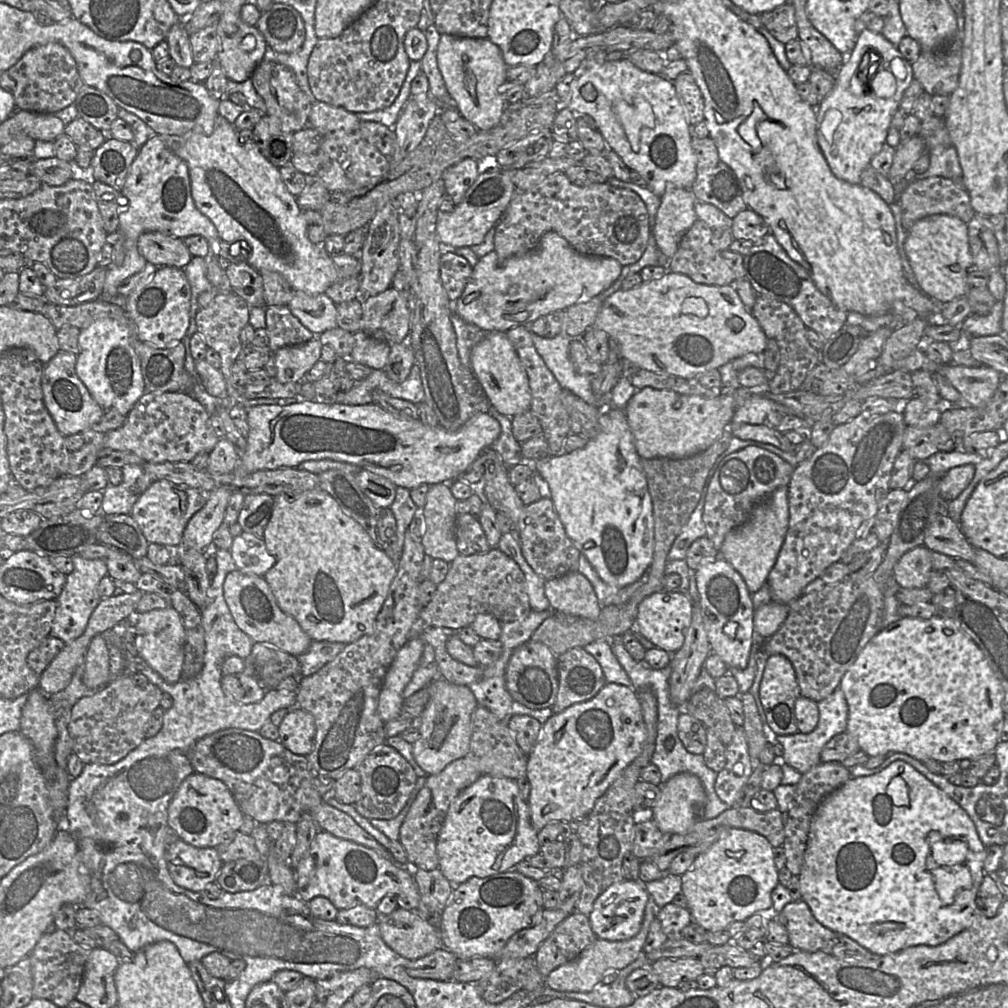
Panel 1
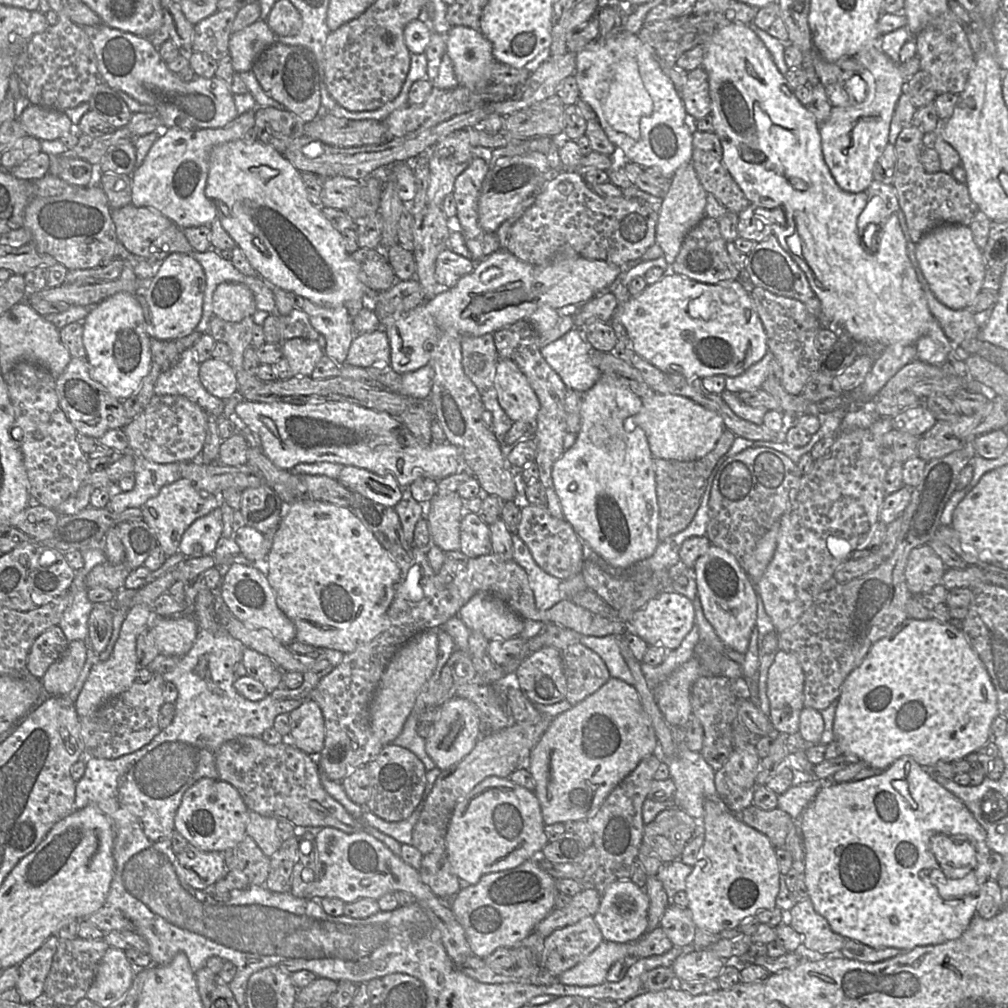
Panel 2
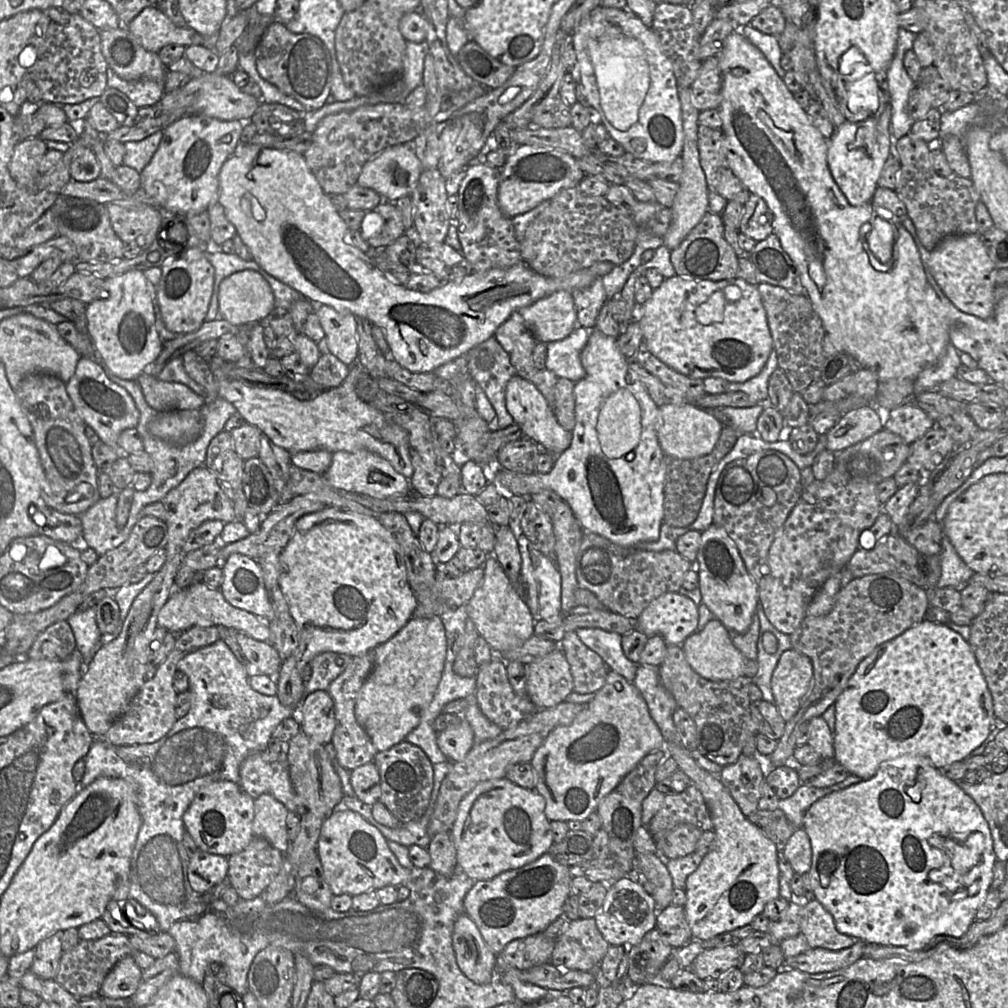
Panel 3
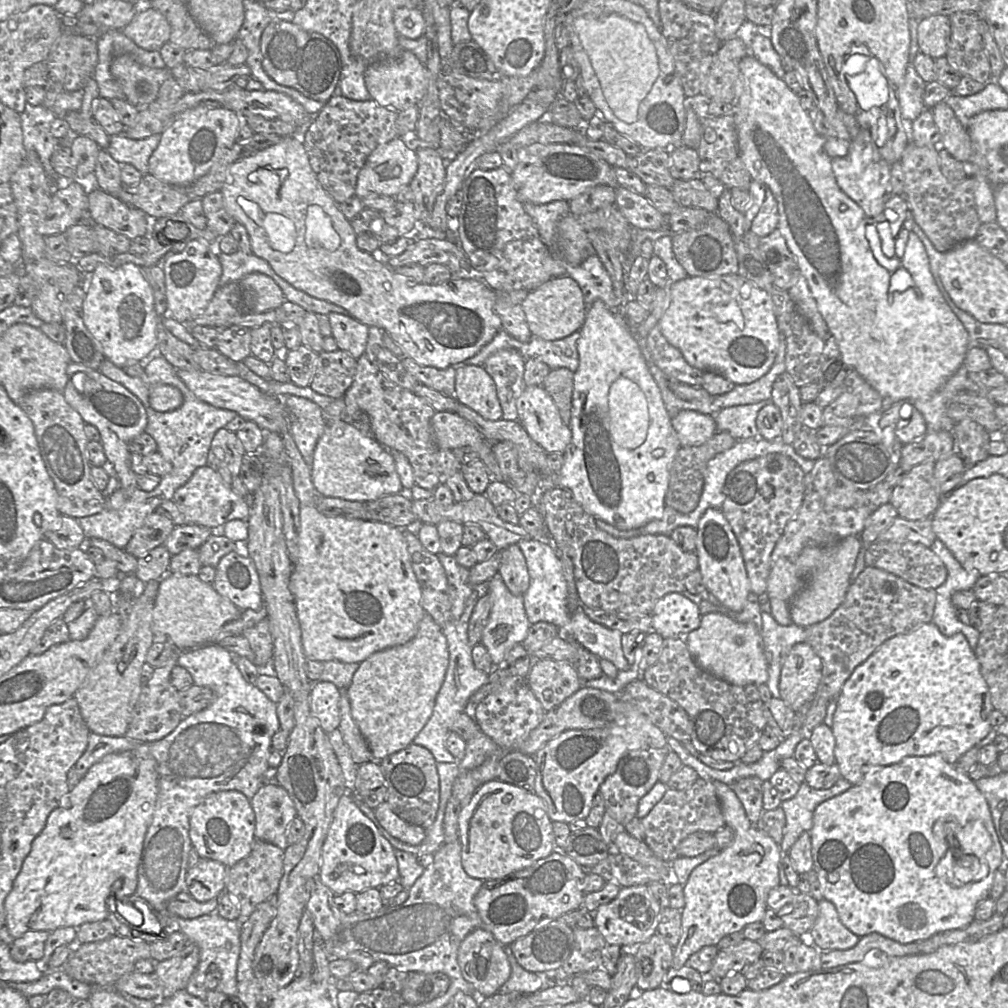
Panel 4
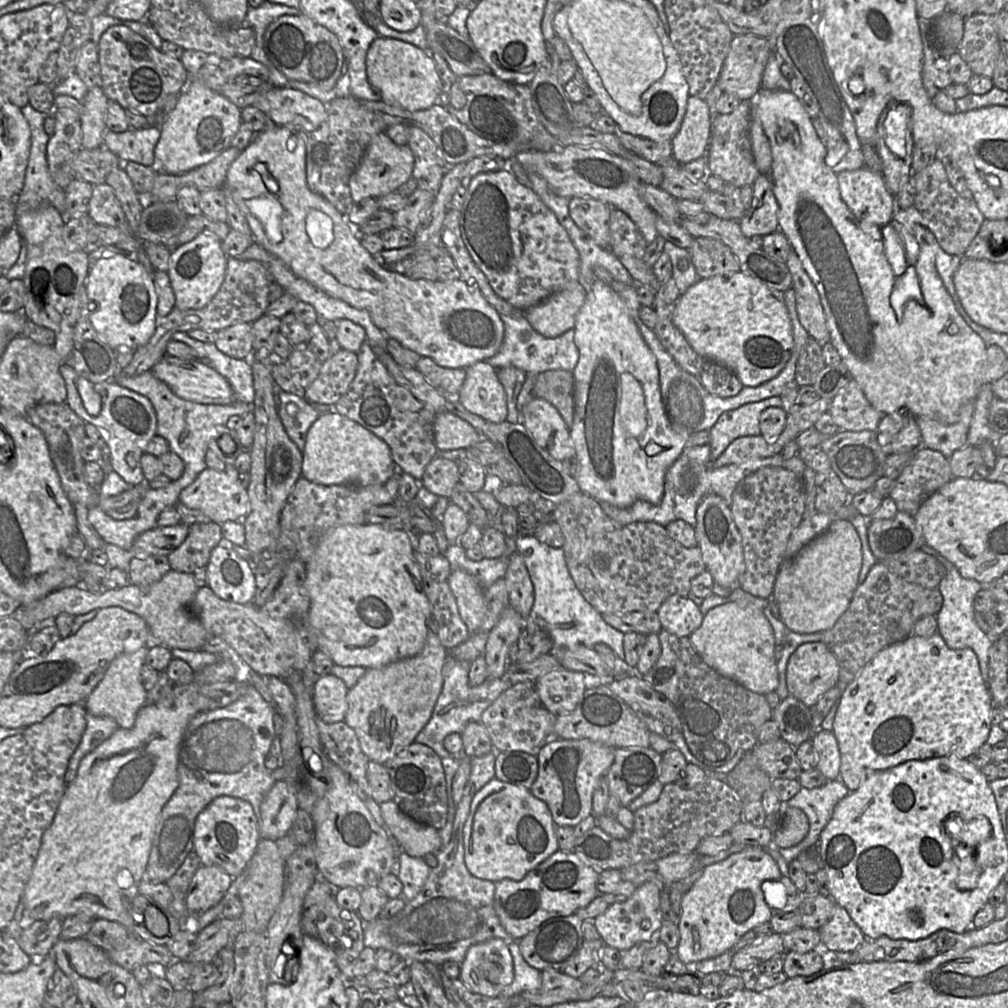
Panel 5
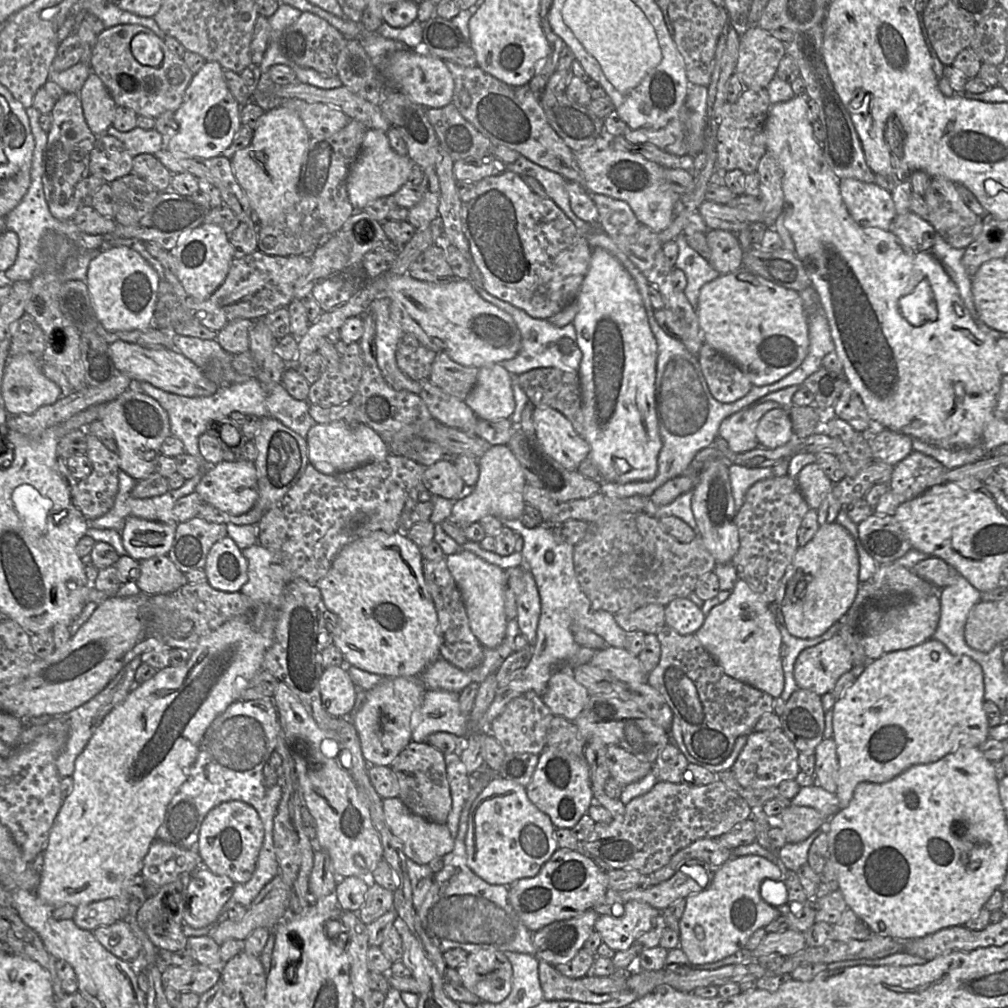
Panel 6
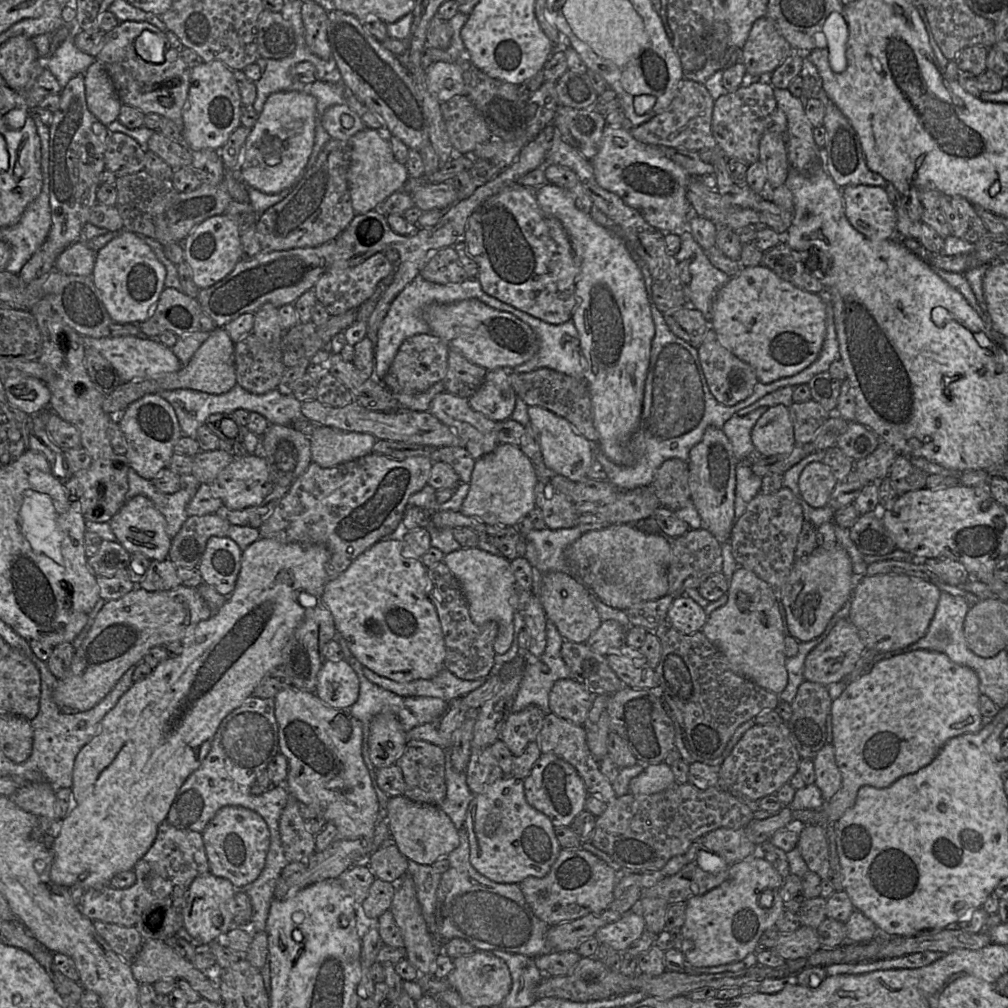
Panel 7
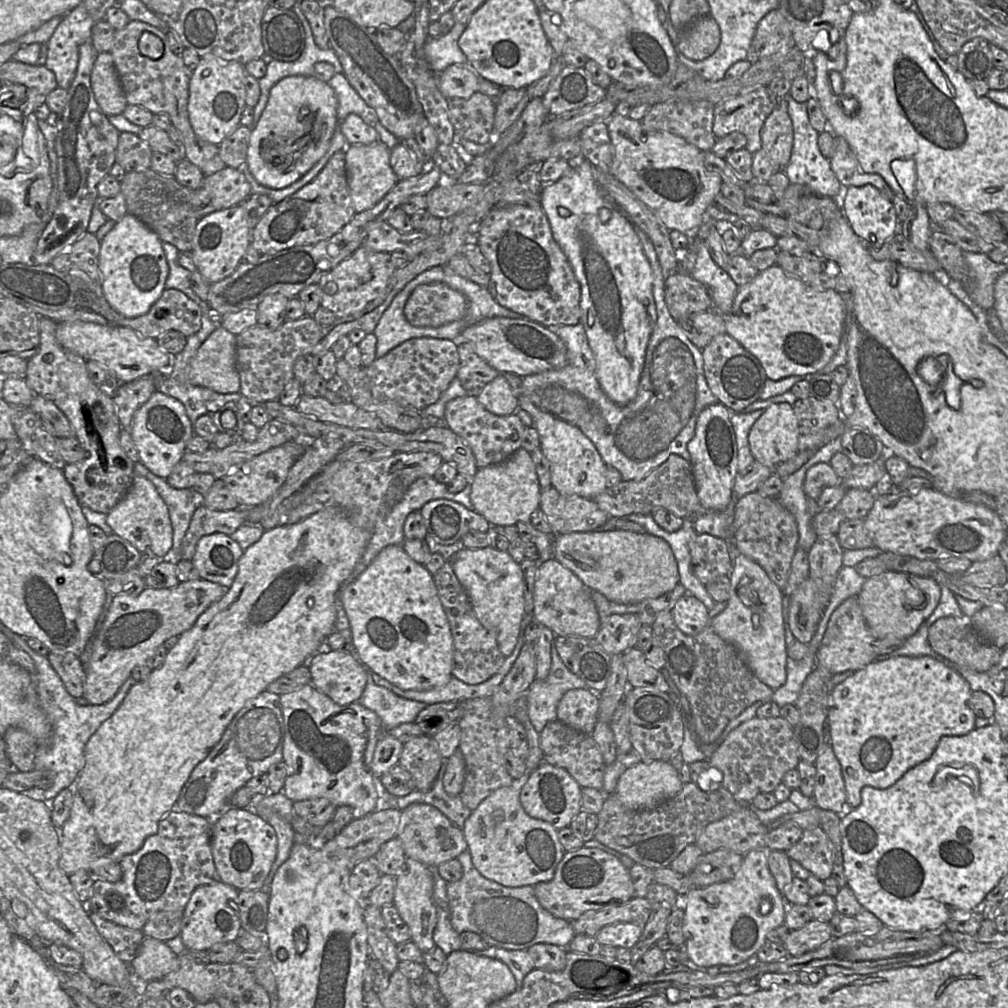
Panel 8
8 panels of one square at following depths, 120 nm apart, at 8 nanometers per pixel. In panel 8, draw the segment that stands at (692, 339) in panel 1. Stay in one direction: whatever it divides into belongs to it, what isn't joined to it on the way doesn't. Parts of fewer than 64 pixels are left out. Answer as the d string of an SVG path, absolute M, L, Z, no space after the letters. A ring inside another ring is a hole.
M773 265L738 288L731 311L723 316L726 333L760 361L768 379L780 380L792 375L803 377L816 373L831 360L840 344L846 305L837 291L813 288Z

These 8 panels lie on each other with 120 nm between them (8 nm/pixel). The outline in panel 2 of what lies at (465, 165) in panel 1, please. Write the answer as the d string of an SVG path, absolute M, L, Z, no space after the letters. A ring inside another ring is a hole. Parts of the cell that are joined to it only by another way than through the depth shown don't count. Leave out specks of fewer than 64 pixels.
M475 157L455 180L453 196L457 216L451 224L459 228L472 260L478 262L501 249L496 232L485 232L478 217L478 201L482 183L490 166L485 160Z

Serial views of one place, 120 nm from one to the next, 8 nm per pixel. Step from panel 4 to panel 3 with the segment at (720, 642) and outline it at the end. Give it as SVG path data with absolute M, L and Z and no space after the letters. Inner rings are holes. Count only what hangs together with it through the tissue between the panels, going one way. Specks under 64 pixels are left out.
M716 618L710 620L701 631L688 636L682 649L691 668L707 680L726 681L744 676L748 659L733 645L727 628Z

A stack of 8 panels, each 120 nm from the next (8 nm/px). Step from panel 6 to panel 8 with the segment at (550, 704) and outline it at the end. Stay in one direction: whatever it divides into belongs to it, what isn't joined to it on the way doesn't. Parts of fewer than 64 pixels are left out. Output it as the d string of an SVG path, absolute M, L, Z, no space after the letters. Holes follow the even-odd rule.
M590 689L567 691L557 706L557 719L566 725L591 734L598 721L599 698Z

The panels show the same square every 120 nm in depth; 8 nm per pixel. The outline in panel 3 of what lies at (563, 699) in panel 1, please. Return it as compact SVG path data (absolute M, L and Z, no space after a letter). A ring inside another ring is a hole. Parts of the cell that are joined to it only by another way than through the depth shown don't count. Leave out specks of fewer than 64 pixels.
M576 631L566 632L559 648L570 667L573 692L596 693L604 686L610 669L596 652L580 641Z

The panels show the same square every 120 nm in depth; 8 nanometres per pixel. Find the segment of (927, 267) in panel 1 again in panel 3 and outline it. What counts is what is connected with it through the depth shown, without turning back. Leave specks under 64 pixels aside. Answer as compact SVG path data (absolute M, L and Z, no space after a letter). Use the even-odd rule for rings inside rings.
M978 233L946 236L930 251L929 269L941 290L959 310L981 319L994 316L998 269Z

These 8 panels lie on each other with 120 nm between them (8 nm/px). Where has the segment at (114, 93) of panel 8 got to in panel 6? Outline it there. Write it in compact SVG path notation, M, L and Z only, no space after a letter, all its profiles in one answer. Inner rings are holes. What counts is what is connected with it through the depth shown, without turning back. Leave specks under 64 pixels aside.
M91 72L86 79L79 97L85 121L91 132L96 137L105 134L112 126L117 105L94 72Z

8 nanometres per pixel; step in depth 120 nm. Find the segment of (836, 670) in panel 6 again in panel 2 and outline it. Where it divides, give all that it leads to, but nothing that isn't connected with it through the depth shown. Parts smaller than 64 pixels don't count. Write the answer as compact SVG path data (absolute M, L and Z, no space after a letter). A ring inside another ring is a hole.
M777 651L768 670L766 692L770 704L770 721L774 729L787 734L799 732L800 713L804 707L804 672L794 655Z

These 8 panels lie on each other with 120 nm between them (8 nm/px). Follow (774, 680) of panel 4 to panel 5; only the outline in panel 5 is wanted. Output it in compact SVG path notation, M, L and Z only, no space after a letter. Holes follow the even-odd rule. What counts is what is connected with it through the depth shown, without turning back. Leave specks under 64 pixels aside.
M770 604L764 608L763 612L774 631L775 657L779 674L779 685L775 692L782 701L789 696L786 686L786 668L790 656L801 644L821 641L822 632L798 634L791 631L783 622L774 617L771 612Z

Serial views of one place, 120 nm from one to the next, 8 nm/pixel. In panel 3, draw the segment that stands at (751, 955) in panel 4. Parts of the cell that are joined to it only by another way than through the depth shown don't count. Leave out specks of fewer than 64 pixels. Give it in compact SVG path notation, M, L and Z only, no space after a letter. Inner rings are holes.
M736 942L724 947L703 949L688 969L701 980L719 979L730 969L739 968L744 955Z

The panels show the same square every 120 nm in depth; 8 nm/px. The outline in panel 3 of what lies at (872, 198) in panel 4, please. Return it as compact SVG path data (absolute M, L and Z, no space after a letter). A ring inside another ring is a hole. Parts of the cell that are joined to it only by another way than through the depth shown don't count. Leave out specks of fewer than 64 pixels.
M888 103L878 117L869 117L863 121L846 120L835 127L835 132L828 140L827 164L834 181L853 206L860 206L871 201L877 187L883 166L890 155L891 106Z

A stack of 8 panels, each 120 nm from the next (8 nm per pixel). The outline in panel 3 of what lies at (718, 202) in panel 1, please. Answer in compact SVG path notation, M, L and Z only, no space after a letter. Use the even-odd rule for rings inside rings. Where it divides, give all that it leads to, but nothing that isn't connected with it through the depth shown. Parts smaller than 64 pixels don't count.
M699 125L698 150L708 193L711 190L728 201L736 201L744 205L750 192L729 166L726 141L722 129Z

